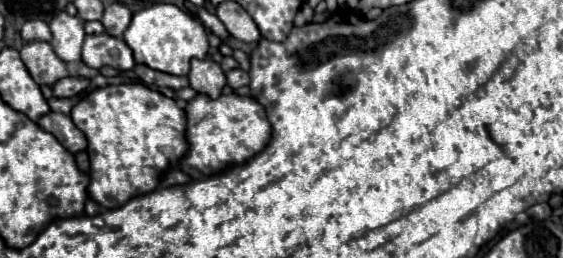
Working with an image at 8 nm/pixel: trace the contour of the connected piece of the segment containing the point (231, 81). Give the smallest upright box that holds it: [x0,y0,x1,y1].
[226,69,250,89]

